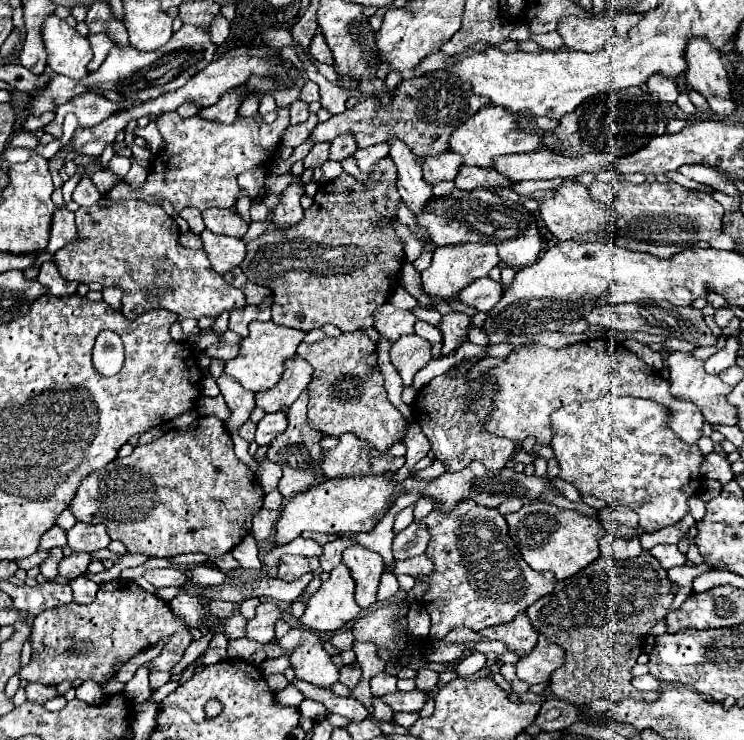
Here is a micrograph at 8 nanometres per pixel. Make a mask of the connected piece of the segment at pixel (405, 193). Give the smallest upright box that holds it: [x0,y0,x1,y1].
[388,138,434,214]

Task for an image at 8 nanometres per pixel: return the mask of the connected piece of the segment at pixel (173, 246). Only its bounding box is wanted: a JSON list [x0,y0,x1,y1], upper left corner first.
[54,194,246,320]

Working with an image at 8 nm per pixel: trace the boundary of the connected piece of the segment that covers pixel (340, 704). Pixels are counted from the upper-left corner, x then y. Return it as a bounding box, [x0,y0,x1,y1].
[292,678,368,722]

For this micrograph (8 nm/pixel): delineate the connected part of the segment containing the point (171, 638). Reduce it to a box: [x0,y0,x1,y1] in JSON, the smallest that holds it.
[20,580,193,686]

